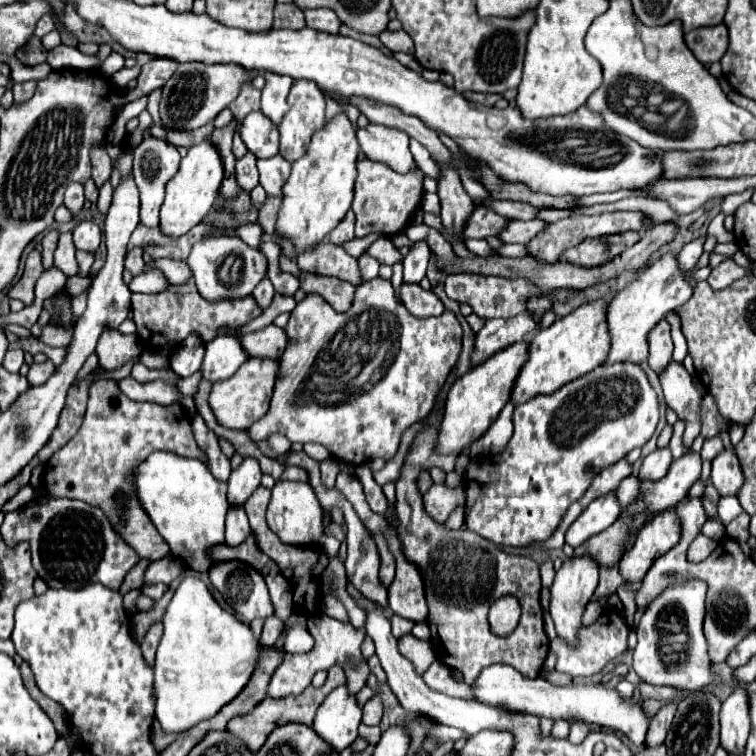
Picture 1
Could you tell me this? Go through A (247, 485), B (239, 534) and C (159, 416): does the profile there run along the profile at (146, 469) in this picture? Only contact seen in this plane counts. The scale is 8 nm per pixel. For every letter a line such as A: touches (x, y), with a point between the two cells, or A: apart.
A: touches (226, 493)
B: touches (224, 522)
C: touches (137, 492)

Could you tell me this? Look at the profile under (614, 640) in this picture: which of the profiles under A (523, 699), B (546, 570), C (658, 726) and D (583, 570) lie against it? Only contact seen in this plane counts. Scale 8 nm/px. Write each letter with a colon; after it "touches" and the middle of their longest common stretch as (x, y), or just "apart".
A: touches (581, 679)
B: apart
C: apart
D: touches (566, 639)

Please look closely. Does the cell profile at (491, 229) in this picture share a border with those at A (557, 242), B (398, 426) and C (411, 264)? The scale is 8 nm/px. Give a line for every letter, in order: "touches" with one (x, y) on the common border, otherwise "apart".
A: apart
B: apart
C: apart

